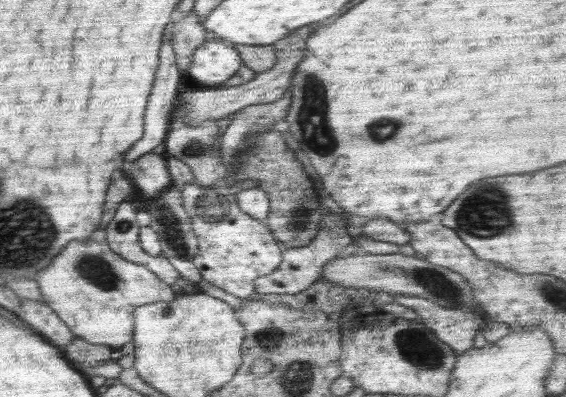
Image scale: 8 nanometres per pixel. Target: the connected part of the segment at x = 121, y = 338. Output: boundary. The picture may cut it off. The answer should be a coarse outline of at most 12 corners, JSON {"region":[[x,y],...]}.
{"region":[[106,240],[34,278],[70,332],[121,349],[137,307],[176,292]]}

